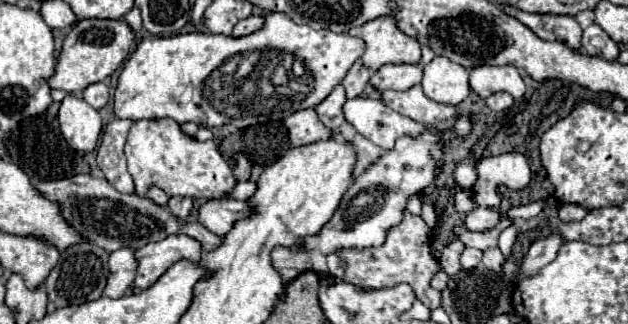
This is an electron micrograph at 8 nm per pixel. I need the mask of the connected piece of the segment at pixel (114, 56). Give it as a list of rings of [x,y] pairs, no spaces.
[[[79,20],[77,26],[65,36],[61,54],[55,64],[55,72],[47,78],[51,88],[59,88],[65,92],[83,92],[93,82],[103,82],[111,76],[119,64],[127,58],[131,44],[135,42],[135,34],[127,28],[125,20]]]

